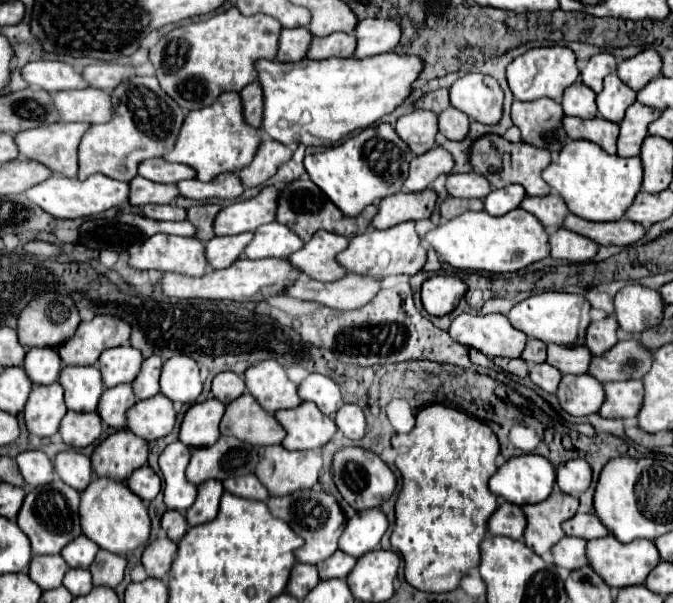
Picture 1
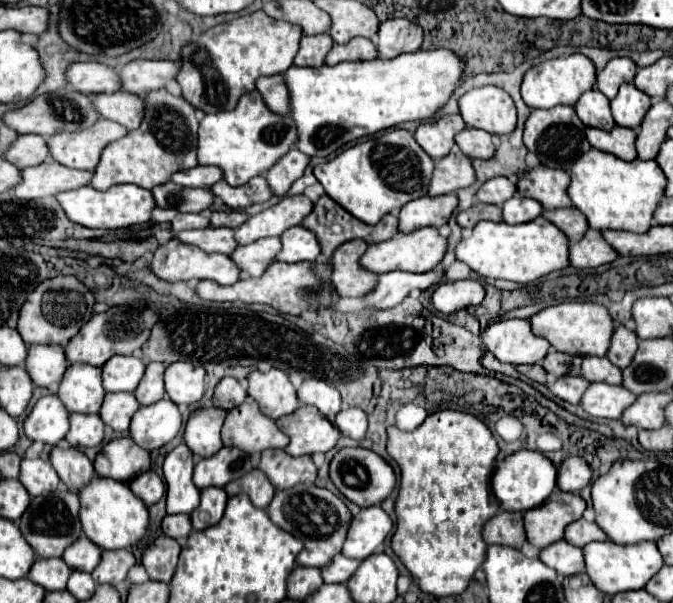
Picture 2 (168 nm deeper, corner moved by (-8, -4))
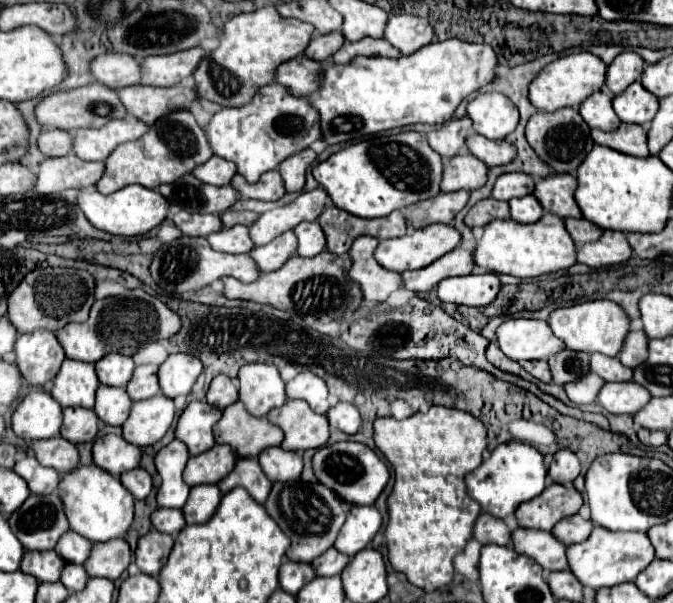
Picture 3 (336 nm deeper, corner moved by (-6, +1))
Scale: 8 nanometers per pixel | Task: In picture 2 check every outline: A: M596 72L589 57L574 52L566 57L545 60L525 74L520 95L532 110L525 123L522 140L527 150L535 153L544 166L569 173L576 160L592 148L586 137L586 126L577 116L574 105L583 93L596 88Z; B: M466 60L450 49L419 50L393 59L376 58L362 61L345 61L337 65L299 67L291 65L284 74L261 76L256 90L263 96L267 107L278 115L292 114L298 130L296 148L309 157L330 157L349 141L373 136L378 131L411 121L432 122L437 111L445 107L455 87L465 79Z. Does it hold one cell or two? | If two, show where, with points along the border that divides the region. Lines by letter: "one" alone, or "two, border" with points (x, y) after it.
A: two, border (573, 106), (557, 104), (550, 108), (532, 109)
B: two, border (284, 74), (289, 94), (290, 113)

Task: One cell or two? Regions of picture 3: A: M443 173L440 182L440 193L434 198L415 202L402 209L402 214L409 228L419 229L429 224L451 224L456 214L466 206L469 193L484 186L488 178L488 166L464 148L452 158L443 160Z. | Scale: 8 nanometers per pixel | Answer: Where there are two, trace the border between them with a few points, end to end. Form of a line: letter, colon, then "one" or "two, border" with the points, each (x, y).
A: two, border (469, 192), (459, 189), (440, 193)

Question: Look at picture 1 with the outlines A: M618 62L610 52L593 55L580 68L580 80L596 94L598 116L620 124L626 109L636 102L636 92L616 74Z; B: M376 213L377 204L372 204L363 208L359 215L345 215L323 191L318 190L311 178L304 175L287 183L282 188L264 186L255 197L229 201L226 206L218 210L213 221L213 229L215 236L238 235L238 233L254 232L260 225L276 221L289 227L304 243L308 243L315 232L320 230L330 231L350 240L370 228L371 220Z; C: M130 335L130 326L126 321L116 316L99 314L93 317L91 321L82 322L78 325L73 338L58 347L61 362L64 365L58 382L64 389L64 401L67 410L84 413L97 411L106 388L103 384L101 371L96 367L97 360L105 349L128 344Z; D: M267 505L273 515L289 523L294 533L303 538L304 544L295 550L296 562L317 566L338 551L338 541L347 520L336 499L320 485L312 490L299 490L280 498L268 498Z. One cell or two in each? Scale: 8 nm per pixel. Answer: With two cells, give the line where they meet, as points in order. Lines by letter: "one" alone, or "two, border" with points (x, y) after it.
A: two, border (615, 73), (610, 72), (603, 78), (603, 86), (597, 94)
B: two, border (278, 188), (275, 206), (276, 220)
C: two, border (64, 366), (80, 365), (95, 366)
D: one

